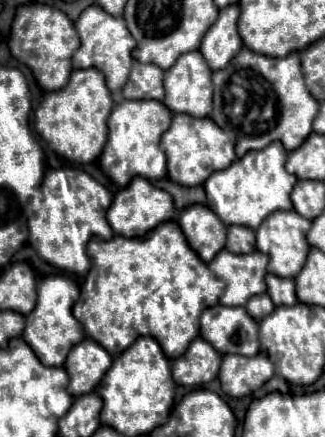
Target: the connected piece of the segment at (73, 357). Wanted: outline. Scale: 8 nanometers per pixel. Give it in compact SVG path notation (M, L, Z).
M91 338L81 340L75 344L65 360L65 370L69 374L69 394L81 396L81 392L93 392L99 384L101 376L109 370L113 358L101 344Z

